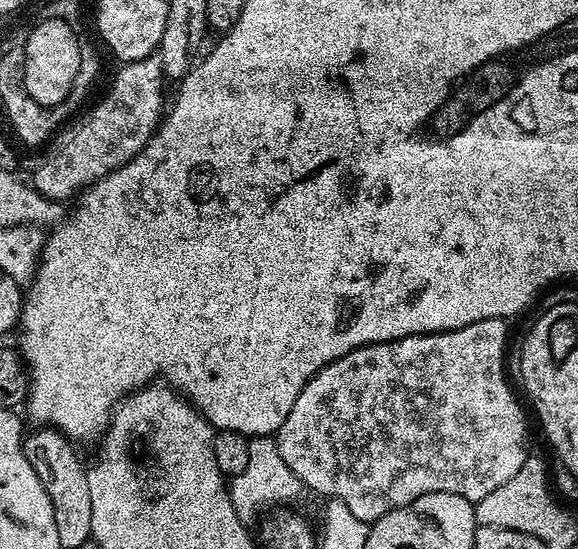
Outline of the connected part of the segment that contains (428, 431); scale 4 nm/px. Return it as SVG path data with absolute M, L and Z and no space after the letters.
M502 317L482 319L482 323L470 323L466 327L451 329L445 333L419 333L397 341L363 345L360 349L342 355L334 363L322 367L308 380L306 387L302 387L298 399L294 399L294 407L290 407L290 415L286 415L286 423L282 423L282 427L274 434L278 455L282 455L282 463L286 463L286 467L300 480L305 490L313 489L314 492L321 493L324 499L346 503L346 507L350 507L350 511L354 511L358 519L369 523L431 493L462 495L462 499L473 503L486 499L490 491L502 487L506 479L514 476L518 467L522 467L524 460L530 456L529 450L524 450L524 436L528 433L528 425L524 422L524 413L508 386L507 375L504 374L508 325L509 322Z

